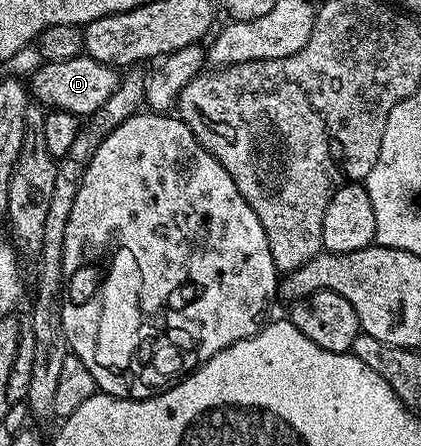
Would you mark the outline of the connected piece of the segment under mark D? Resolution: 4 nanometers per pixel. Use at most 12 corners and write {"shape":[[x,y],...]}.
{"shape":[[88,56],[42,61],[28,79],[42,107],[91,116],[117,91]]}

